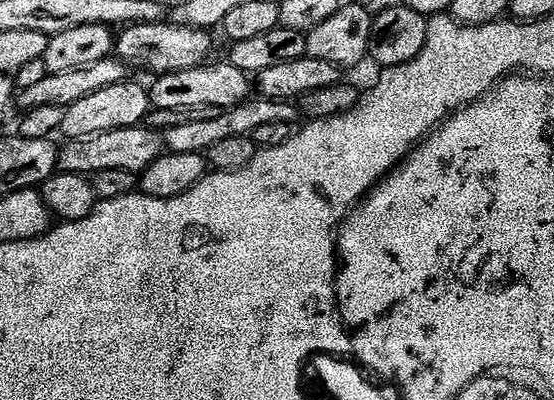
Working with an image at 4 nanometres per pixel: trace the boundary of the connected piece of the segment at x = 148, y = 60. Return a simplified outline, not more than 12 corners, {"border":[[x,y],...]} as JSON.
{"border":[[136,23],[117,58],[155,76],[203,66],[209,30]]}

